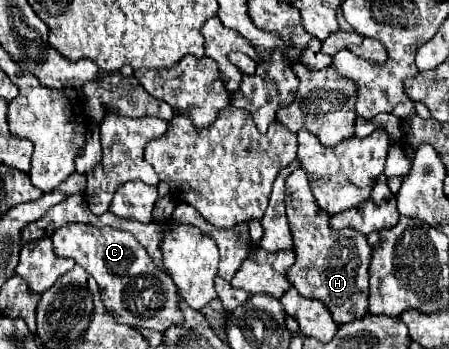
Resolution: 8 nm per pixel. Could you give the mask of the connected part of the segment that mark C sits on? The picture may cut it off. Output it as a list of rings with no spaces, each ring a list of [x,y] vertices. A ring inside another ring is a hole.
[[[65,224],[55,230],[51,240],[57,256],[73,258],[75,264],[85,268],[85,272],[97,280],[101,300],[119,324],[139,330],[151,328],[157,332],[165,332],[171,326],[183,326],[179,294],[171,276],[153,264],[147,250],[133,234],[109,226],[95,228],[91,224]]]

